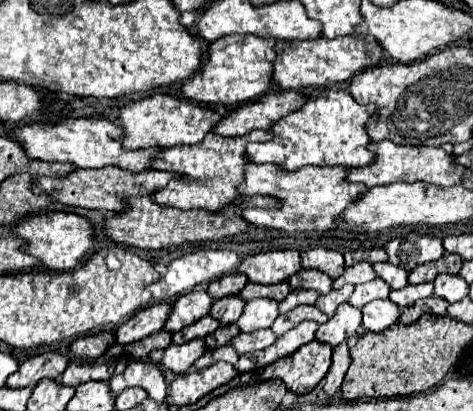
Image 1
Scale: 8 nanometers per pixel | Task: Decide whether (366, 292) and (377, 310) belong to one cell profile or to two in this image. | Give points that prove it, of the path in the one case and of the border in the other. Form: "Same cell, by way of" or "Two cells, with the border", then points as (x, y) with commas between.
Two cells, with the border (361, 310), (372, 301), (378, 299), (388, 299)

